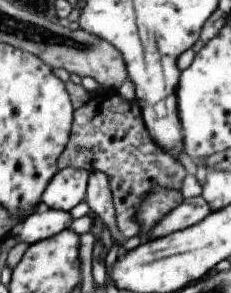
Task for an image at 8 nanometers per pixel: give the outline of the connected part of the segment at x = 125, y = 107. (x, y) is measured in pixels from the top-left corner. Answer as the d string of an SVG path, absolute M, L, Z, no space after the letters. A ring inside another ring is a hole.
M114 91L91 94L85 104L73 110L69 137L56 161L58 171L66 167L100 171L107 176L115 223L125 239L139 234L140 225L135 216L141 198L156 187L179 191L185 177L178 160L172 159L152 142L137 102L127 101Z

